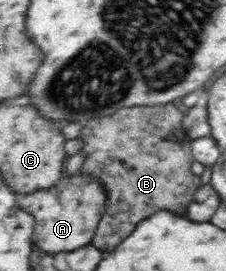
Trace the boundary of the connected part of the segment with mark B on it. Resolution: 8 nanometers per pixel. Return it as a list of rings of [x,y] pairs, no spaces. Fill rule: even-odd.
[[[160,103],[160,105],[136,105],[134,107],[124,107],[118,109],[118,111],[115,111],[112,115],[102,116],[100,119],[92,119],[92,121],[86,121],[86,123],[84,123],[84,127],[82,127],[82,131],[80,131],[78,136],[84,141],[84,147],[82,147],[80,153],[86,155],[86,159],[84,159],[84,163],[80,170],[80,175],[96,178],[96,180],[100,182],[100,188],[104,189],[105,198],[104,211],[100,215],[100,225],[97,225],[94,237],[92,237],[92,245],[94,245],[96,249],[100,249],[100,251],[112,251],[116,245],[120,245],[120,241],[122,241],[124,237],[128,237],[128,233],[132,233],[136,221],[140,221],[143,218],[156,213],[157,210],[166,210],[168,213],[173,213],[179,216],[186,214],[186,209],[192,201],[194,189],[200,187],[202,183],[200,176],[193,174],[190,169],[194,162],[191,144],[192,139],[188,138],[184,131],[184,116],[184,109],[180,111],[180,109],[176,109],[172,103],[166,103],[166,105]]]

